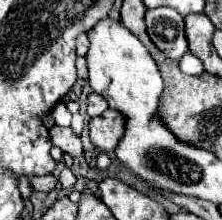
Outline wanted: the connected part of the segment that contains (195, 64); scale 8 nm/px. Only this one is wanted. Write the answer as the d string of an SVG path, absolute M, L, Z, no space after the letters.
M193 53L183 55L183 59L179 61L179 67L183 69L183 73L189 73L189 75L201 75L205 71L203 69L203 61L197 59Z

